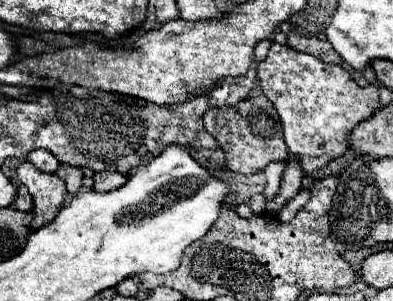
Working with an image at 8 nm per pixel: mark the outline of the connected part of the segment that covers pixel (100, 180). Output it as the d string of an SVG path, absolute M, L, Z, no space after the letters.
M98 172L94 174L94 190L96 192L110 192L118 186L122 186L126 178L118 176L118 172Z

